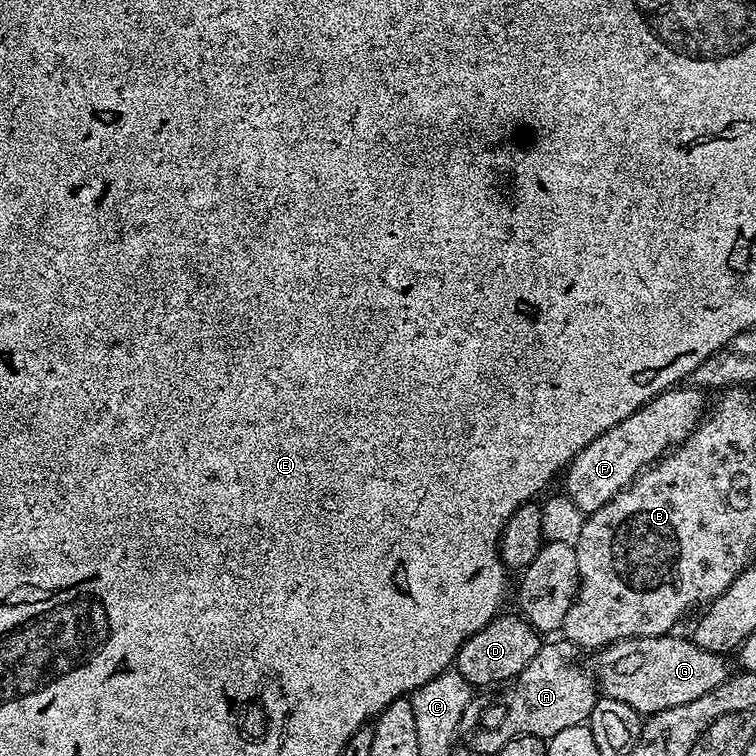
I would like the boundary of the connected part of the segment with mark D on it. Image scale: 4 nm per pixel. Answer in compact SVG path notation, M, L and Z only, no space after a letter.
M498 614L482 630L478 630L466 640L458 650L454 661L454 670L471 686L477 684L500 684L503 680L515 681L526 662L538 654L542 643L541 633L531 623L519 620L516 616Z

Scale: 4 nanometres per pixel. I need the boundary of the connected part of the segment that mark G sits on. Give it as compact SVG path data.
M676 635L635 636L605 644L595 653L594 679L599 691L650 717L655 712L670 710L670 706L694 702L694 698L702 698L702 694L728 680L730 667L721 653L700 648L691 639Z

